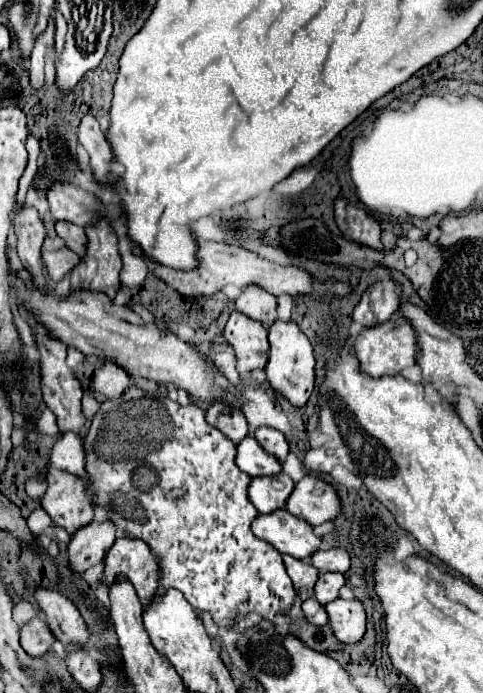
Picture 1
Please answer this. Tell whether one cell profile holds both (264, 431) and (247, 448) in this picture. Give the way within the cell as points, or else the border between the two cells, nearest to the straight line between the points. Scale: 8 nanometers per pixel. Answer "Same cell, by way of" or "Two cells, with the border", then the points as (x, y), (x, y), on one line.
Two cells, with the border (254, 437), (257, 439), (259, 446), (261, 446), (261, 448), (267, 454), (270, 454), (271, 456), (273, 456), (273, 458), (276, 458), (282, 465)

